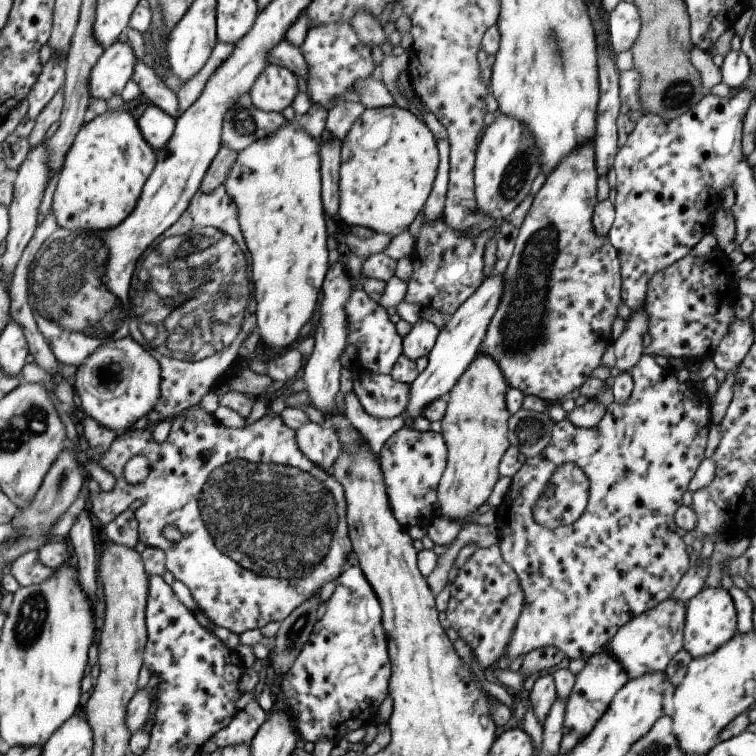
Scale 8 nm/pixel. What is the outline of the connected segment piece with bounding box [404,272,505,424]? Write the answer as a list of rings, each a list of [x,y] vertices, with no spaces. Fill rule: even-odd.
[[[504,272],[485,277],[482,284],[458,307],[445,327],[439,330],[436,342],[427,354],[428,365],[426,369],[410,385],[410,400],[404,412],[407,424],[418,415],[421,416],[423,410],[433,400],[440,397],[446,398],[448,391],[476,358],[490,321],[500,304],[504,285]]]

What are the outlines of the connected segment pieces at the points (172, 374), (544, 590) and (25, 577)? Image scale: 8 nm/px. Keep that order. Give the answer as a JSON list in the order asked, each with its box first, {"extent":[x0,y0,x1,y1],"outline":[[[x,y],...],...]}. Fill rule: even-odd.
[{"extent":[130,183,257,420],"outline":[[[222,183],[216,187],[211,193],[204,192],[198,189],[192,197],[191,203],[186,207],[183,215],[168,229],[163,232],[142,252],[142,256],[136,262],[136,270],[130,285],[130,298],[134,297],[138,324],[130,322],[130,335],[135,341],[142,341],[149,349],[152,357],[159,362],[161,368],[161,393],[159,401],[156,403],[155,409],[160,412],[161,419],[170,420],[179,414],[182,410],[186,410],[192,406],[197,406],[204,394],[216,390],[220,384],[224,384],[224,380],[238,371],[238,348],[242,341],[250,334],[257,326],[255,310],[257,308],[257,299],[255,298],[255,285],[252,284],[252,255],[246,248],[241,226],[239,225],[239,212],[237,211],[236,203],[228,194],[225,184]],[[142,267],[149,270],[150,280],[138,280],[139,272]]]},{"extent":[495,354,713,660],"outline":[[[644,354],[629,373],[633,378],[633,391],[630,398],[624,404],[610,403],[605,408],[602,420],[594,428],[587,429],[574,426],[568,418],[555,423],[551,432],[550,444],[539,455],[526,459],[520,470],[511,477],[511,485],[507,496],[503,500],[502,505],[497,507],[495,522],[500,530],[500,540],[497,545],[504,560],[516,571],[519,578],[519,586],[522,587],[525,594],[522,612],[509,640],[509,645],[505,649],[505,656],[511,660],[517,656],[526,656],[529,652],[544,647],[558,648],[569,660],[586,660],[589,656],[600,652],[616,632],[619,631],[619,628],[622,628],[631,618],[652,610],[662,603],[663,600],[672,597],[672,593],[680,580],[682,580],[682,576],[686,574],[686,571],[693,563],[694,558],[688,556],[682,537],[676,533],[675,512],[682,505],[682,496],[689,490],[690,481],[698,470],[700,463],[704,460],[704,449],[708,440],[708,432],[710,432],[712,427],[710,413],[713,399],[704,390],[697,390],[691,383],[680,382],[676,378],[675,372],[658,365],[652,355]],[[565,462],[573,462],[586,473],[589,480],[589,501],[586,510],[584,510],[582,516],[576,522],[555,529],[547,529],[534,522],[532,509],[556,467]]]},{"extent":[10,550,53,587],"outline":[[[31,550],[24,553],[10,564],[10,572],[15,576],[20,587],[40,584],[53,575],[53,569],[45,567],[38,560],[37,552]]]}]

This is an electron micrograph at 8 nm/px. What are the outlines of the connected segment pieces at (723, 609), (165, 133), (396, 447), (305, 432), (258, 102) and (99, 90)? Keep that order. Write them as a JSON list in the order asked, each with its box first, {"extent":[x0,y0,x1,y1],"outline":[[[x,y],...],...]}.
[{"extent":[683,586,738,659],"outline":[[[705,586],[686,605],[683,649],[692,655],[692,659],[712,654],[738,632],[735,604],[730,593],[724,587]]]},{"extent":[137,101,175,152],"outline":[[[144,101],[144,110],[137,120],[148,144],[157,152],[164,148],[175,129],[175,118],[161,108]]]},{"extent":[379,427,447,529],"outline":[[[403,427],[383,445],[379,465],[392,514],[405,529],[412,526],[427,529],[434,522],[434,518],[443,516],[437,488],[447,465],[447,446],[441,433],[431,430],[421,432],[414,427]]]},{"extent":[296,421,342,472],"outline":[[[308,421],[296,431],[296,436],[300,450],[320,468],[331,472],[335,460],[342,451],[336,429],[322,428]]]},{"extent":[250,65,298,113],"outline":[[[266,65],[250,89],[252,104],[267,113],[281,113],[298,94],[298,78],[286,67]]]},{"extent":[89,41,138,100],"outline":[[[119,41],[103,50],[90,73],[89,91],[92,97],[106,100],[121,94],[138,62],[132,45]]]}]

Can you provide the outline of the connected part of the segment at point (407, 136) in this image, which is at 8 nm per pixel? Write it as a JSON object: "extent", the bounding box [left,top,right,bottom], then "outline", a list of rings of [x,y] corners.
{"extent":[338,105,438,237],"outline":[[[398,105],[366,109],[341,147],[338,220],[391,237],[406,231],[432,192],[438,161],[436,140],[416,114]]]}

